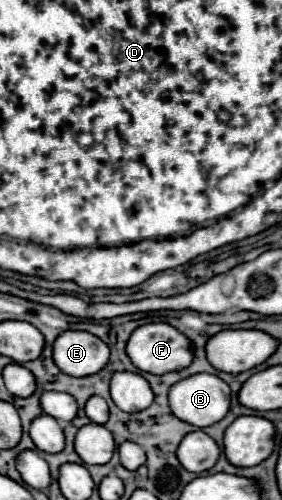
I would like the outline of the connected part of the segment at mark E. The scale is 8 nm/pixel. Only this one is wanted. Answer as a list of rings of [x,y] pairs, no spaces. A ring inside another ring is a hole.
[[[64,331],[54,341],[54,363],[60,371],[72,377],[98,373],[110,357],[108,345],[86,331]]]

